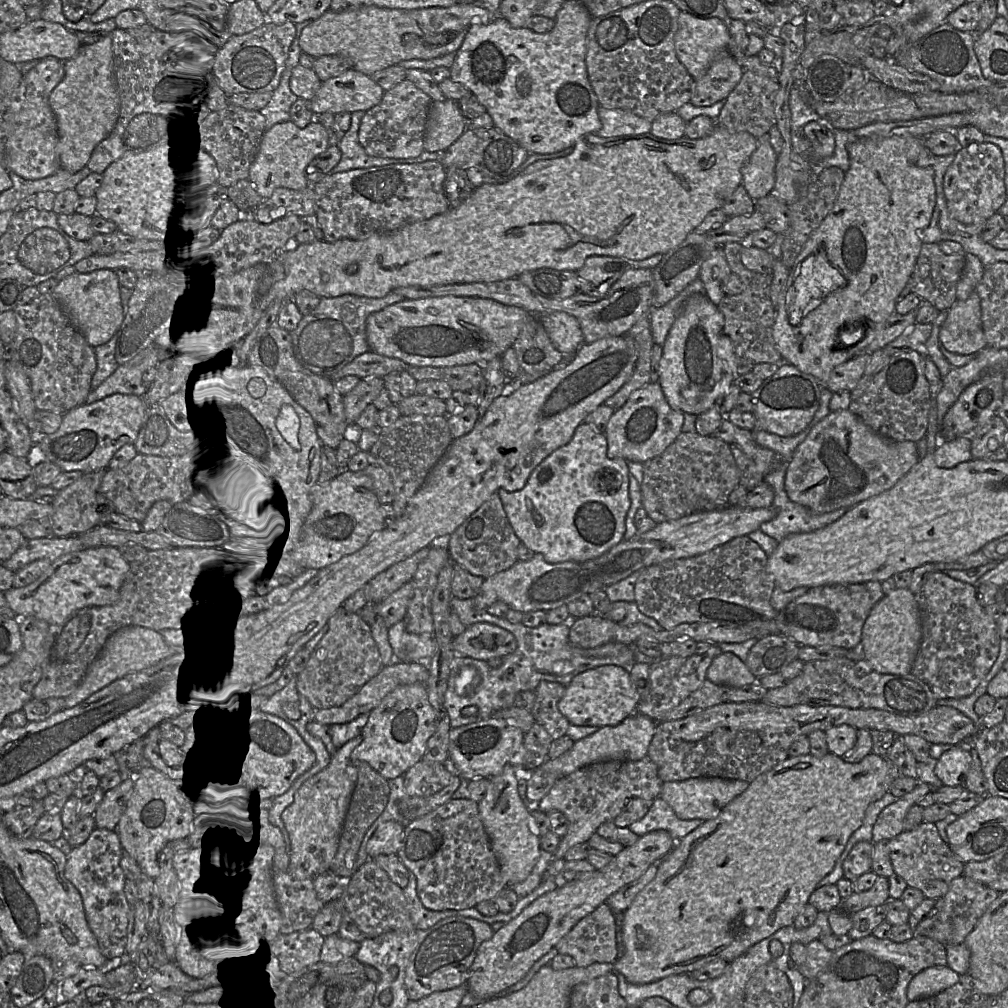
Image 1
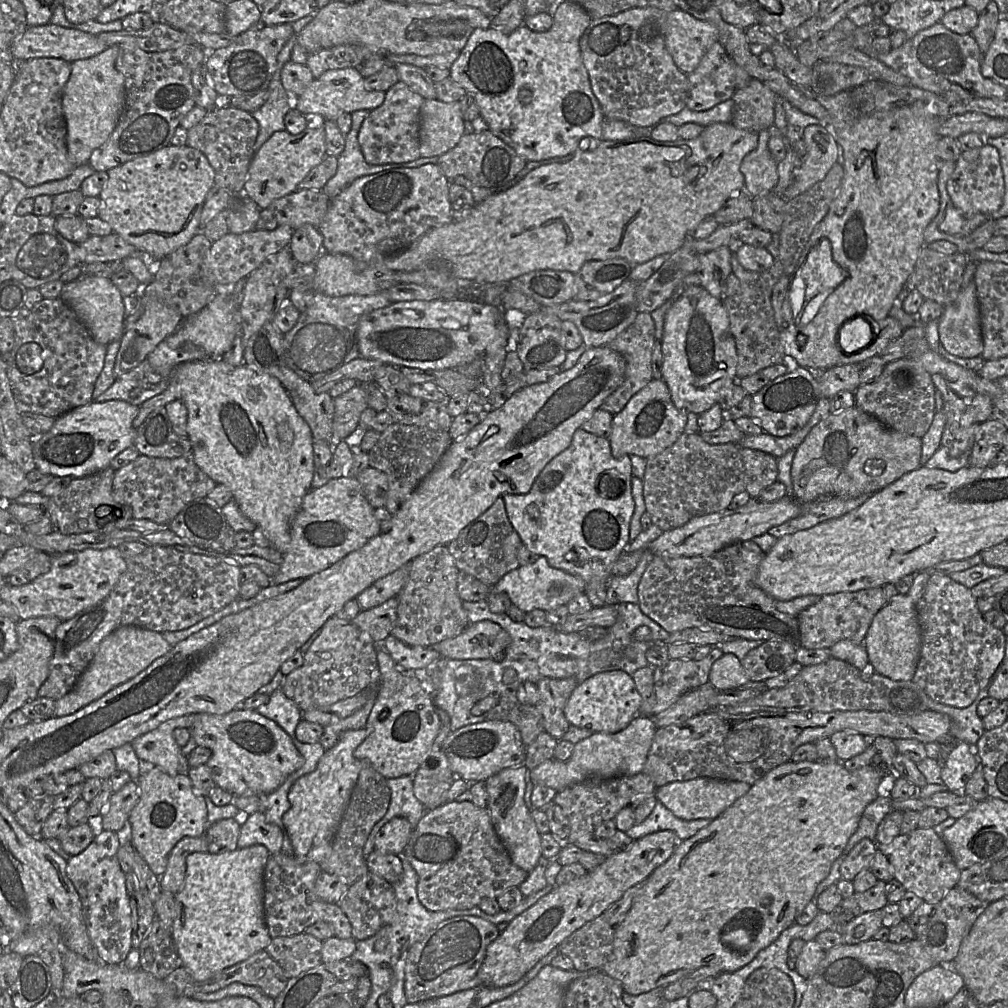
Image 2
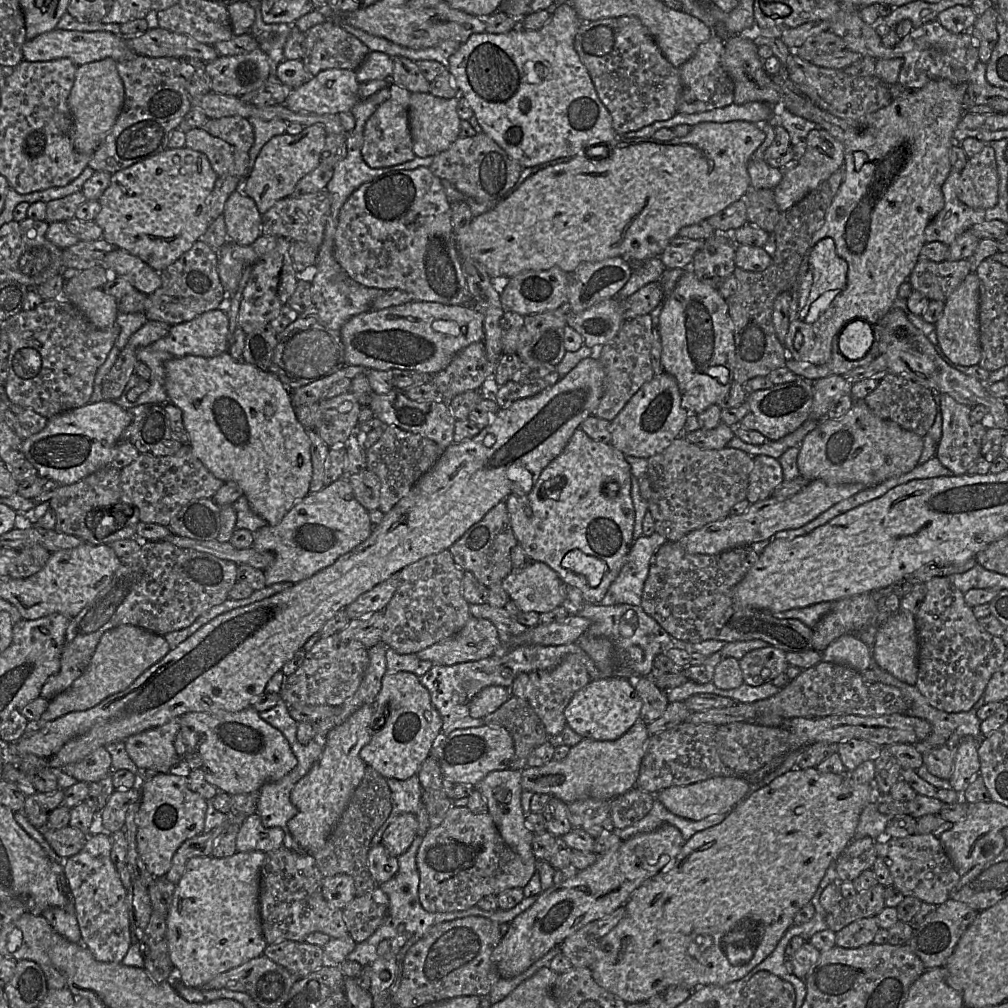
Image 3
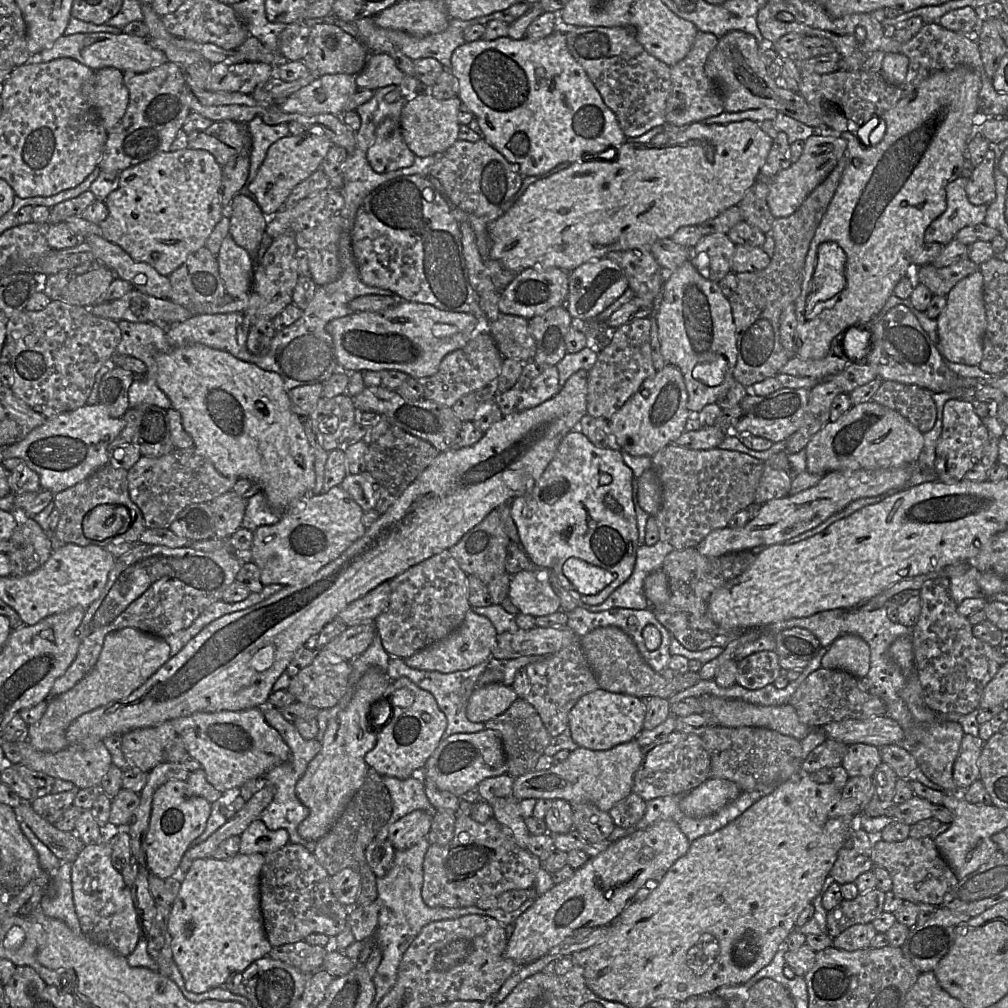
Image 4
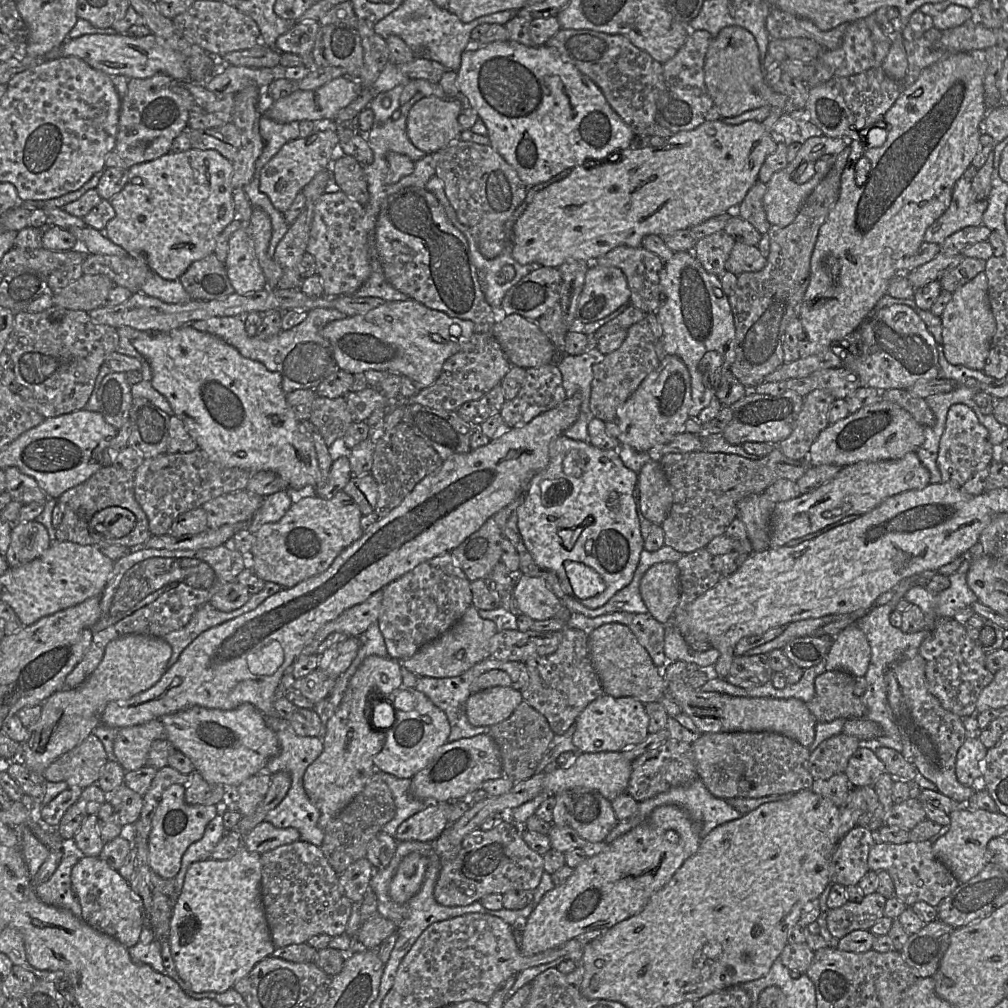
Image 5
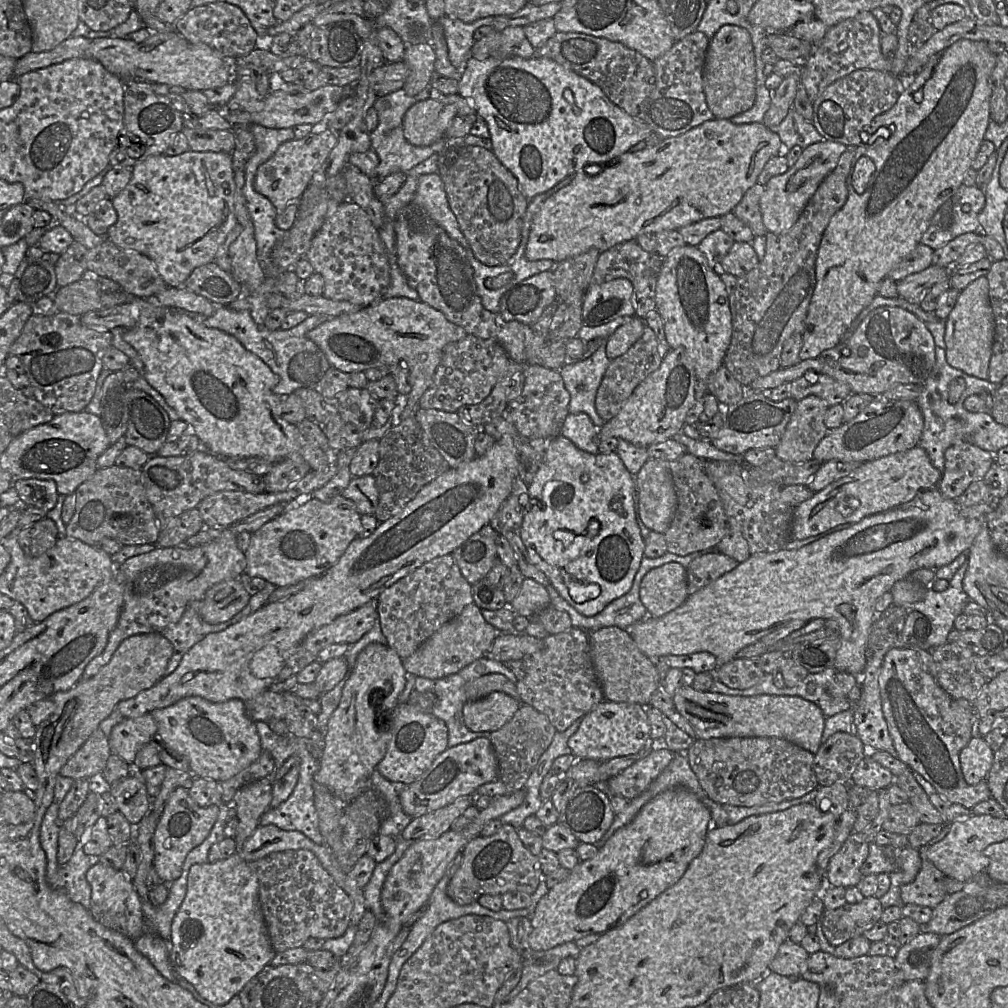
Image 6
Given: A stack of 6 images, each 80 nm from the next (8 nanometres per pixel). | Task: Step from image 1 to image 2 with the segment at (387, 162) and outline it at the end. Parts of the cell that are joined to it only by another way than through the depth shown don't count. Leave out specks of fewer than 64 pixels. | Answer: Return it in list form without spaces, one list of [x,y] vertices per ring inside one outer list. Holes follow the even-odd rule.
[[[358,110],[351,113],[352,125],[349,133],[345,135],[345,147],[337,157],[336,173],[322,189],[330,200],[359,177],[401,167],[397,164],[371,165],[365,161],[358,142],[358,134],[369,112],[370,110]]]

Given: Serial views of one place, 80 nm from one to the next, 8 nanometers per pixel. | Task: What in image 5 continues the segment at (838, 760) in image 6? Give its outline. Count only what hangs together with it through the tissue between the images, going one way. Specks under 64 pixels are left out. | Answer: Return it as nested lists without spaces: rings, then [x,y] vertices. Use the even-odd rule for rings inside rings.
[[[840,733],[821,743],[811,752],[809,771],[813,778],[829,779],[846,771],[849,759],[861,746],[854,736]]]

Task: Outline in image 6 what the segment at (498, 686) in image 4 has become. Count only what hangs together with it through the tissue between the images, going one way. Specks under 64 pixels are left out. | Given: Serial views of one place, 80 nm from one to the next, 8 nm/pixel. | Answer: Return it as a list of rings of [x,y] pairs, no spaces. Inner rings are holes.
[[[492,692],[463,707],[465,725],[473,732],[493,732],[509,722],[522,703],[506,693]]]

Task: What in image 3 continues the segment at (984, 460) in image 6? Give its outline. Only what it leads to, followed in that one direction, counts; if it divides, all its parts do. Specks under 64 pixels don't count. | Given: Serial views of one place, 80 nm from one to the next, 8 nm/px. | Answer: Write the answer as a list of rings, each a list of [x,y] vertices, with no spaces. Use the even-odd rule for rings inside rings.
[[[940,394],[943,427],[942,436],[938,443],[936,456],[943,466],[953,475],[967,474],[970,465],[980,454],[982,439],[987,431],[981,422],[972,422],[970,419],[971,407],[957,402],[950,395]]]

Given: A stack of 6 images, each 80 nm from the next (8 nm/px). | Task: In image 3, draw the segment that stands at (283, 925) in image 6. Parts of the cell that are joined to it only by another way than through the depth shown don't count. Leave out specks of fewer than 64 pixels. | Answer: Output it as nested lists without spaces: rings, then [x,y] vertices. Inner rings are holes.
[[[285,847],[266,853],[260,871],[260,916],[263,935],[268,944],[276,944],[286,940],[302,942],[312,932],[322,932],[336,939],[349,935],[343,910],[330,906],[323,897],[323,878],[324,876],[311,854],[298,854]]]

